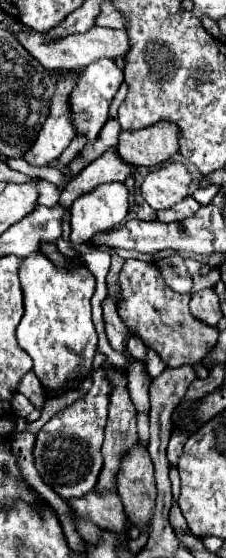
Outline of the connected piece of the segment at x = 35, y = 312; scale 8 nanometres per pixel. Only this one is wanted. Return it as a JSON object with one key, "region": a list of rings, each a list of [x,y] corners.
{"region":[[[37,253],[21,261],[19,279],[25,297],[25,315],[17,327],[17,341],[33,357],[33,373],[39,377],[43,387],[51,391],[57,391],[63,383],[69,383],[69,389],[81,387],[83,379],[91,371],[91,363],[97,353],[97,333],[91,321],[91,297],[95,291],[93,273],[77,257],[69,257],[63,267],[57,267],[43,253]]]}

